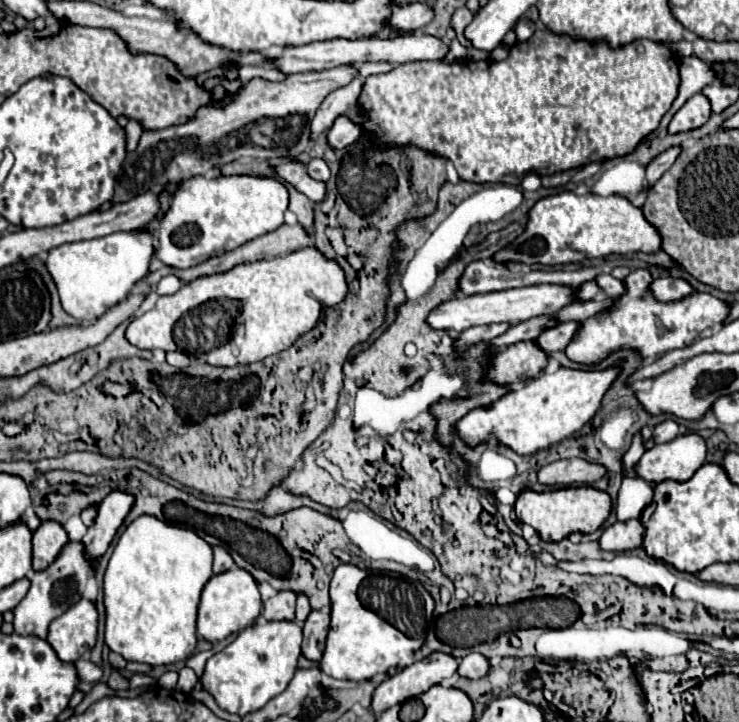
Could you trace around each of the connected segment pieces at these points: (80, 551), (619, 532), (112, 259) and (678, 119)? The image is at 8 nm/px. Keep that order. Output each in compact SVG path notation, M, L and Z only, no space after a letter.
M69 540L63 546L63 550L55 562L51 562L45 570L39 570L33 574L31 588L29 588L27 596L13 610L13 614L15 614L13 628L17 634L21 634L21 636L33 634L33 636L45 638L49 622L53 618L59 618L69 606L73 606L81 600L79 584L85 584L89 578L95 576L95 562L91 562L85 554L87 554L87 550L81 540L79 542Z
M625 520L625 522L615 522L611 524L599 544L603 550L611 550L611 552L623 552L623 550L633 550L639 548L643 542L643 524L639 520Z
M115 232L103 238L61 244L49 250L45 266L51 274L63 310L77 320L97 320L109 306L125 300L129 290L147 274L153 256L153 236L149 232Z
M695 94L689 98L683 108L673 116L669 124L669 134L679 134L687 130L695 130L703 126L711 116L711 102L703 94Z

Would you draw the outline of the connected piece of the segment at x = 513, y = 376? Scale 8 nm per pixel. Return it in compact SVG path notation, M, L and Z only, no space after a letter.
M535 340L517 342L493 354L487 376L499 384L511 386L517 380L527 380L537 376L547 366L547 362L549 356L545 354L545 350L537 346Z

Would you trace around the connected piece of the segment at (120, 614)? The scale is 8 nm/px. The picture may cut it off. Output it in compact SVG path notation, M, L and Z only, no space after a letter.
M153 516L135 518L121 534L105 572L105 644L125 660L151 666L173 664L193 654L197 644L197 604L205 582L213 576L211 546L195 532L183 526L161 522Z

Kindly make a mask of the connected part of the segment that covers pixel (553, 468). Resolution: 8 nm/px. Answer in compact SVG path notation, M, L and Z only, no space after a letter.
M571 458L571 460L557 460L539 470L539 482L553 486L553 484L563 484L569 486L573 482L585 482L591 484L599 480L605 474L605 468L599 464L591 464L581 458Z

